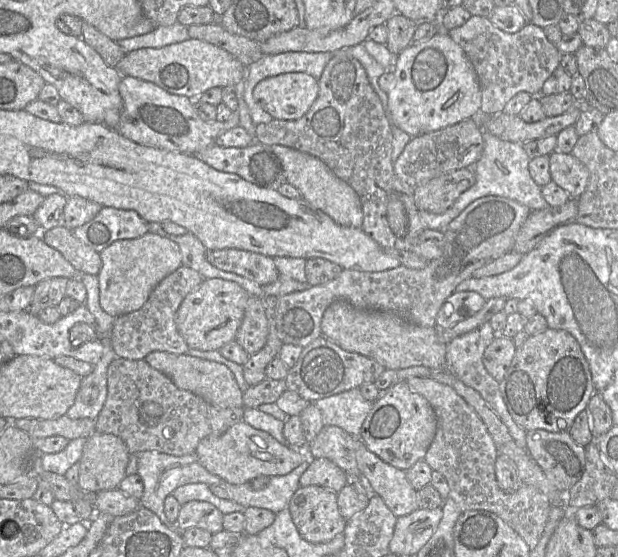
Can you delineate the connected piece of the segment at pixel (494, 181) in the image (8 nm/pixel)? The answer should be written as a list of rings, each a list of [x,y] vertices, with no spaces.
[[[483,130],[484,149],[479,160],[472,167],[476,181],[464,191],[454,204],[442,214],[419,211],[419,217],[425,228],[444,233],[446,227],[470,203],[484,196],[499,196],[527,206],[531,211],[540,211],[550,207],[542,196],[542,187],[538,186],[529,173],[529,157],[520,143],[504,141]]]

